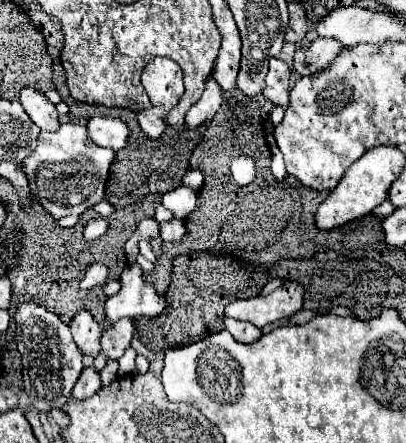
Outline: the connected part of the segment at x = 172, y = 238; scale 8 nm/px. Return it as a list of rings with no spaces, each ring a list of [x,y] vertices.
[[[170,219],[160,223],[160,237],[162,241],[170,241],[170,243],[178,243],[186,237],[186,227],[184,221],[180,219]]]

